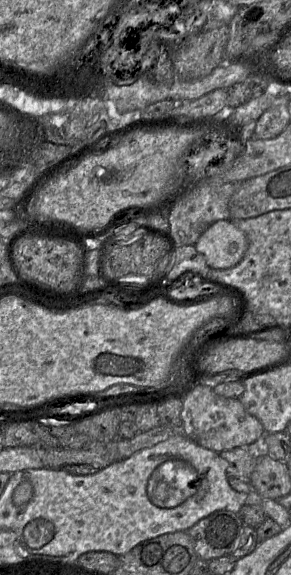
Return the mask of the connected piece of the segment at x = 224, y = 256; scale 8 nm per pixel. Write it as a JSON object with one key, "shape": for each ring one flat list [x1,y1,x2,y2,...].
{"shape":[[220,220,210,225,194,245,211,269,236,266,248,249,246,235,231,220]]}

